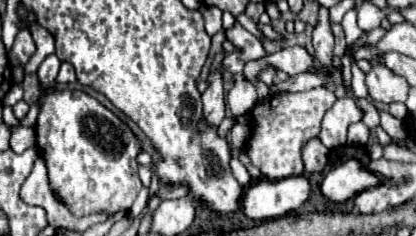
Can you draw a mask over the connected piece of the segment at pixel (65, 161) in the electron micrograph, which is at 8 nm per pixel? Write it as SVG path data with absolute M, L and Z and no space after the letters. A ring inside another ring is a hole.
M48 55L38 67L38 81L40 81L40 113L36 119L36 149L46 163L50 187L56 193L56 199L68 207L74 217L86 217L92 213L116 213L130 209L136 195L142 189L138 177L138 163L136 157L142 151L140 139L132 133L132 129L118 119L110 109L100 105L94 97L82 91L70 89L56 89L56 73L60 69L60 59L56 55Z

